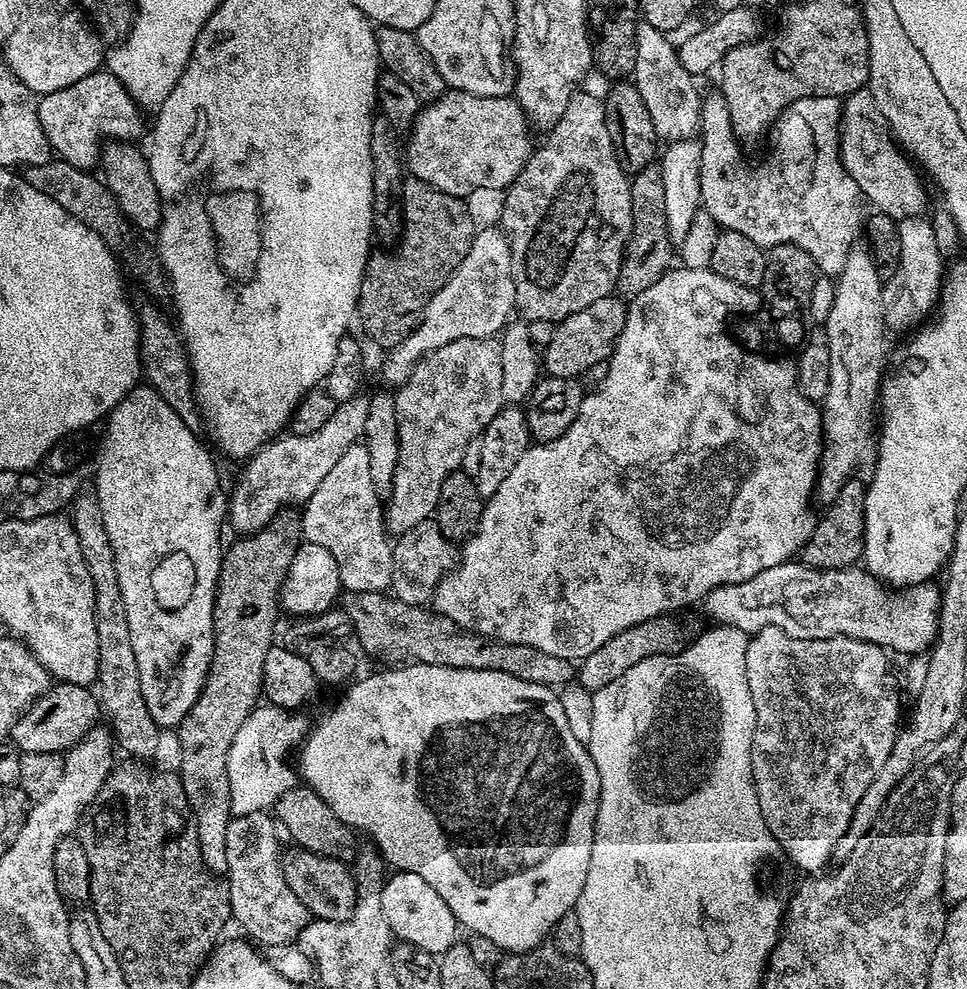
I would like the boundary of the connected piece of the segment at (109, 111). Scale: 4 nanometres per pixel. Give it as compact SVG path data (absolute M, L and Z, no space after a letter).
M101 70L94 74L86 74L86 78L81 78L79 82L74 82L74 86L62 86L62 90L54 90L53 92L43 93L38 100L38 122L42 122L42 130L46 134L46 138L50 142L53 153L59 159L70 162L70 166L78 166L85 170L92 170L97 167L100 159L100 150L105 142L136 142L139 141L139 136L146 132L146 124L144 128L144 116L145 113L142 111L139 104L128 91L126 86L122 86L122 82L118 82L118 78L114 78L114 74L107 70Z

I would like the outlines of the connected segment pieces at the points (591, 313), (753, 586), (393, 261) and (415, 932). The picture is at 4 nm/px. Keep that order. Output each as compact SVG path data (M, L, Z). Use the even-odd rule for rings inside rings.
M613 294L598 298L598 302L590 302L586 310L578 310L578 314L570 314L559 321L554 327L554 338L550 338L550 346L542 350L543 371L547 375L570 380L583 377L583 372L591 368L599 369L611 356L618 342L618 334L622 334L627 313L627 303L619 295Z
M789 562L770 566L770 570L754 574L754 578L746 582L734 582L710 590L710 594L704 596L702 609L704 608L705 614L717 625L737 628L749 634L763 628L777 628L786 630L786 634L799 640L853 636L871 644L879 644L893 653L896 651L924 654L936 643L936 632L940 629L942 592L934 585L932 582L909 584L907 588L890 590L889 585L870 575L863 566L812 568L803 562Z
M415 178L403 181L400 189L400 235L395 241L396 252L380 252L369 255L368 264L364 267L364 277L360 287L360 297L356 303L358 309L358 324L364 327L364 332L376 344L381 344L384 350L391 350L400 344L420 325L420 317L424 308L442 290L442 286L454 274L454 270L466 258L472 245L474 227L472 216L463 199L451 196L426 182Z
M393 871L384 881L380 901L382 910L379 915L386 918L397 941L413 944L433 954L442 953L457 943L458 925L450 906L446 906L446 902L442 902L442 894L438 894L438 890L434 890L434 886L429 886L418 874Z

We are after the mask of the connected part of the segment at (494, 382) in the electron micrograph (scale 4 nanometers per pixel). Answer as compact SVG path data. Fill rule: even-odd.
M458 338L438 350L426 352L416 363L410 378L395 389L398 422L398 466L394 470L391 492L387 493L384 526L393 537L418 526L435 513L438 490L451 472L457 471L466 446L479 437L484 427L505 407L502 398L502 350L496 338Z

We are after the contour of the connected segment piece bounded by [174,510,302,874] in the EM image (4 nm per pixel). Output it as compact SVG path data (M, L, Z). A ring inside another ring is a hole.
M282 510L262 530L236 538L229 548L227 545L223 549L220 557L212 615L212 665L194 706L190 706L190 714L182 718L180 727L174 732L174 736L180 739L178 775L182 790L186 790L186 802L190 802L200 861L212 874L228 871L226 826L232 821L233 815L226 754L230 754L230 742L234 742L238 726L242 726L242 722L246 722L246 718L261 703L266 654L270 654L277 639L276 615L282 612L280 588L301 543L300 512Z

